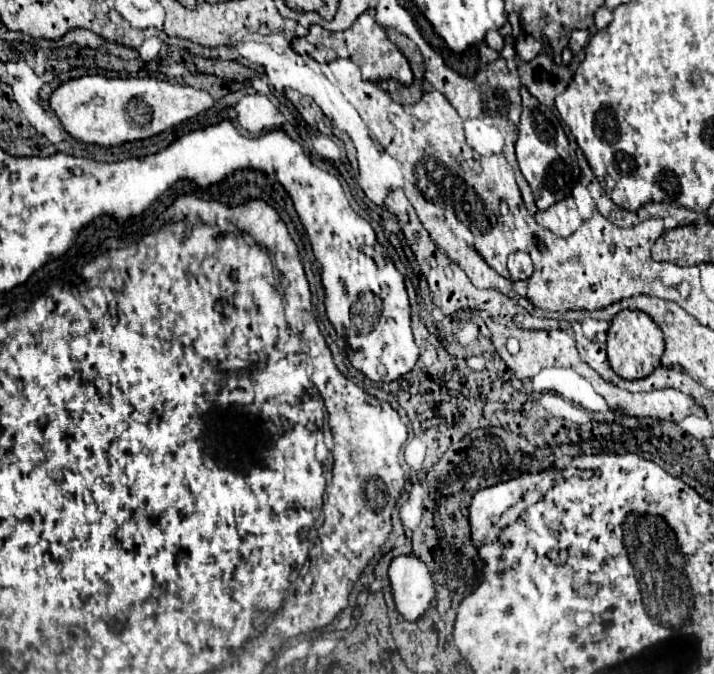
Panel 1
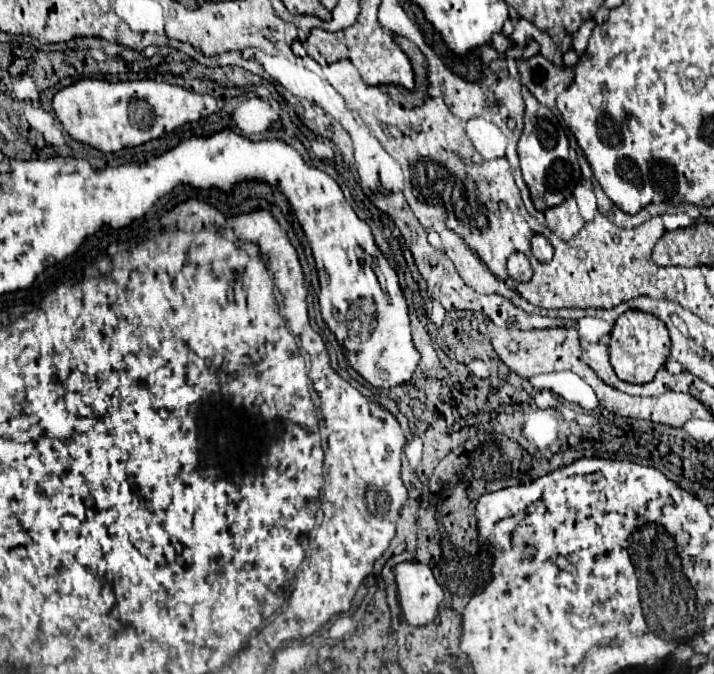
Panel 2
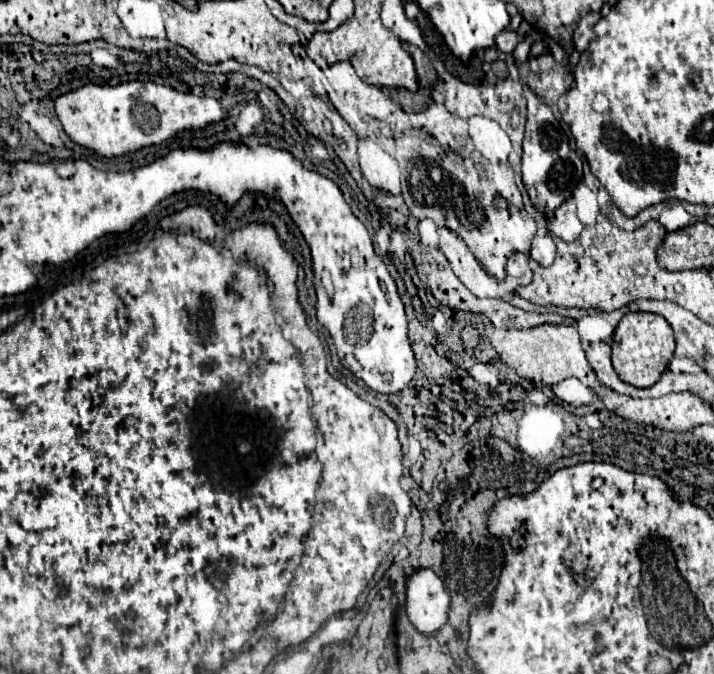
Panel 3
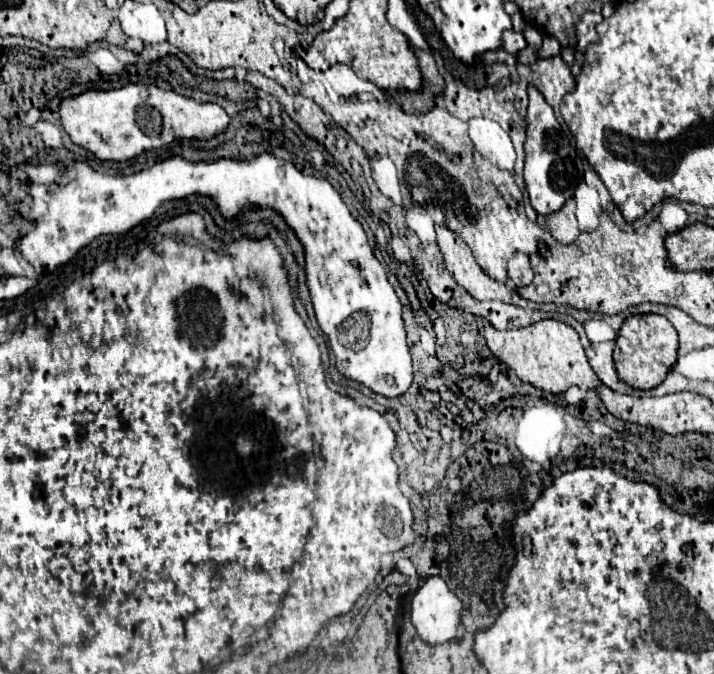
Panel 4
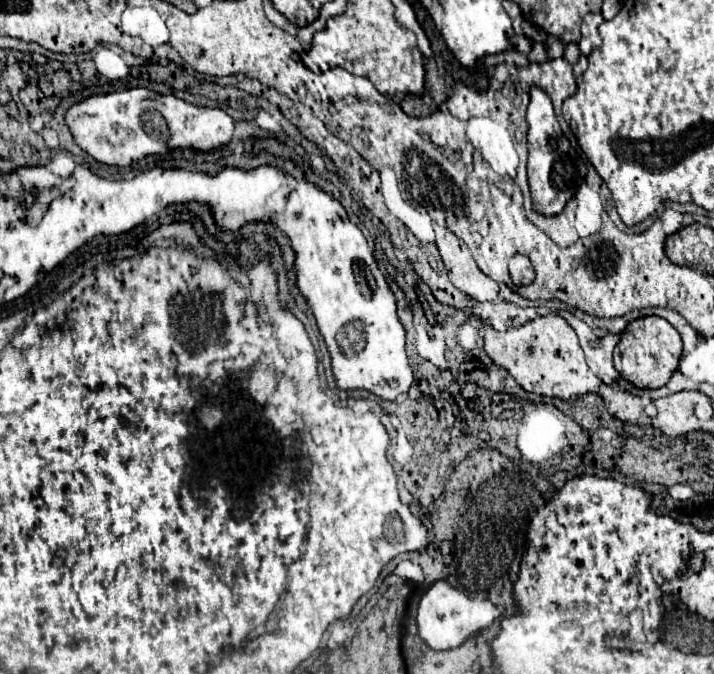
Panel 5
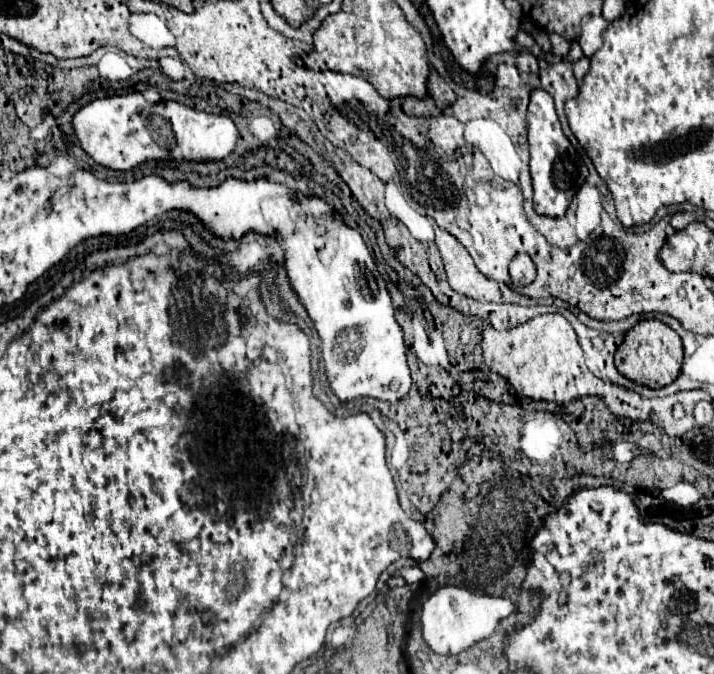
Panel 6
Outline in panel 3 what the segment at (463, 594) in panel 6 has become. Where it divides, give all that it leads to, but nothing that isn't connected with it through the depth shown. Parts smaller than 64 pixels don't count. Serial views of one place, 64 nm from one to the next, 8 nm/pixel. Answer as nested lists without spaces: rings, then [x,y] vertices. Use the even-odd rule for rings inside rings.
[[[414,570],[406,582],[406,612],[424,636],[436,636],[448,624],[450,596],[432,570]]]

